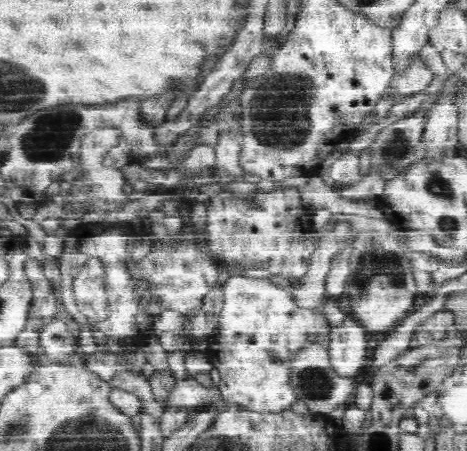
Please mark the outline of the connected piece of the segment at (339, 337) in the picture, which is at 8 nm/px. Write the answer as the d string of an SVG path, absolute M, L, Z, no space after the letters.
M346 320L342 326L332 326L332 340L327 348L328 362L338 378L354 378L366 364L366 334Z

